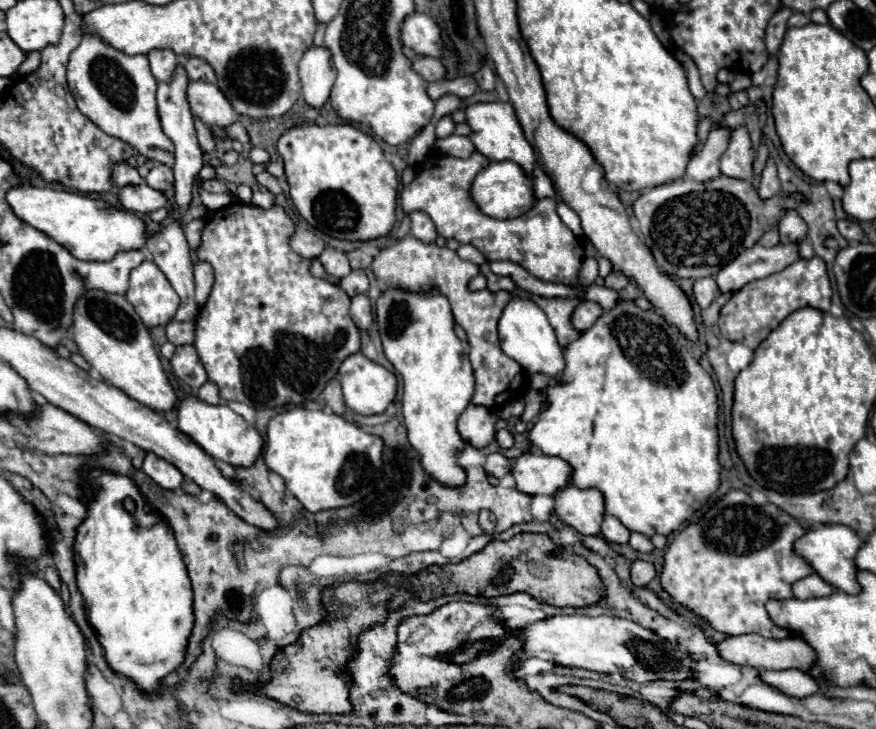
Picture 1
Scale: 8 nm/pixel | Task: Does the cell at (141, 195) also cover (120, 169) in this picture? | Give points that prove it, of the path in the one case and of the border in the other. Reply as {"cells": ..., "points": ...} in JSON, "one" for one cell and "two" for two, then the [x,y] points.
{"cells":"two","points":[[117,187],[140,185],[144,182]]}

